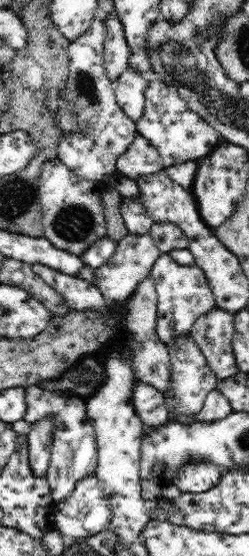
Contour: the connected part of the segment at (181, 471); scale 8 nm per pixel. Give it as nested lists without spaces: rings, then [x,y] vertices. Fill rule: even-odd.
[[[187,462],[183,468],[177,468],[177,476],[171,485],[179,487],[182,493],[205,493],[211,491],[222,480],[222,470],[209,462]]]

